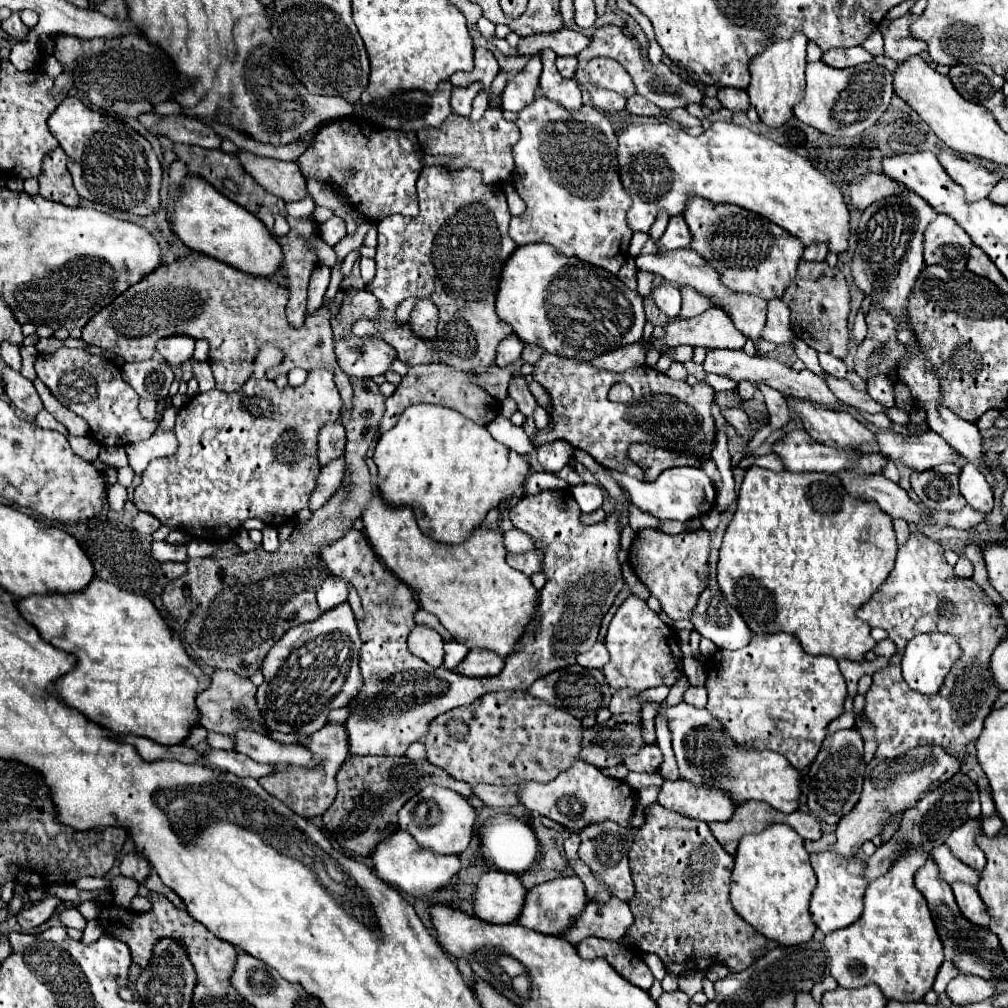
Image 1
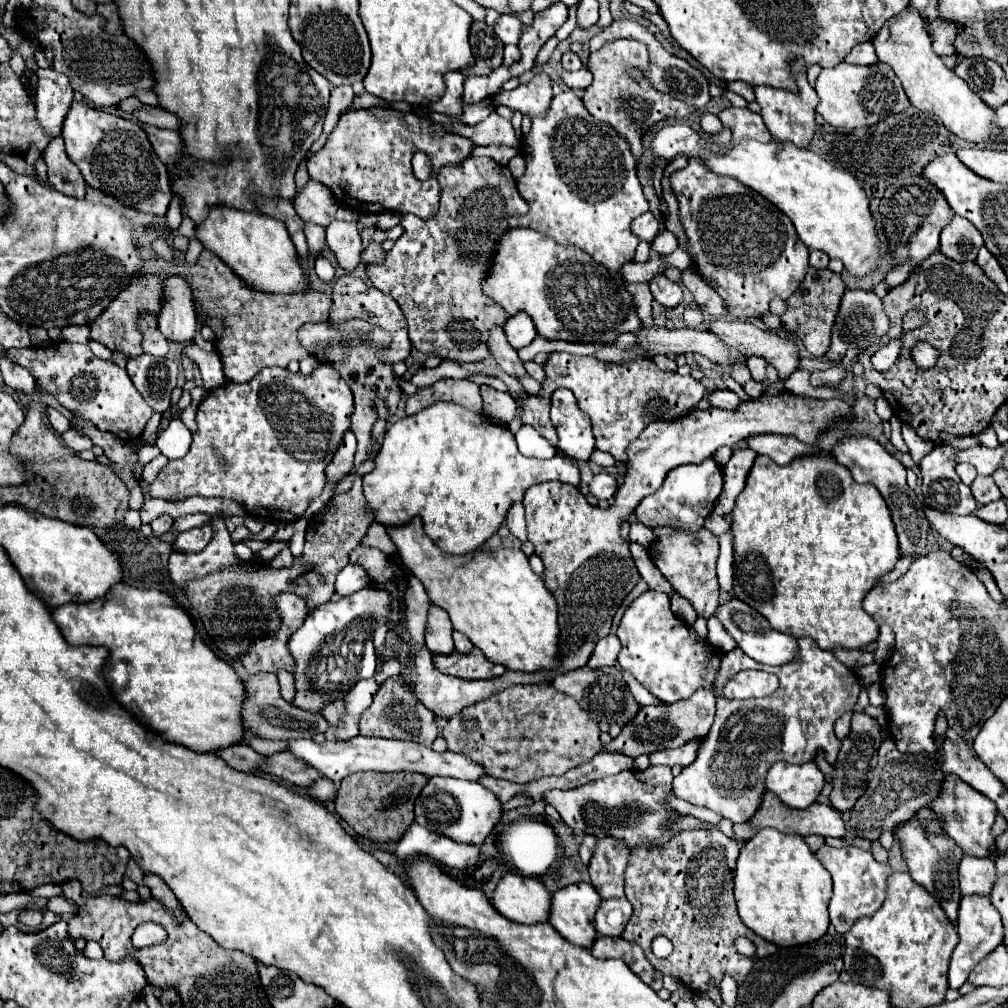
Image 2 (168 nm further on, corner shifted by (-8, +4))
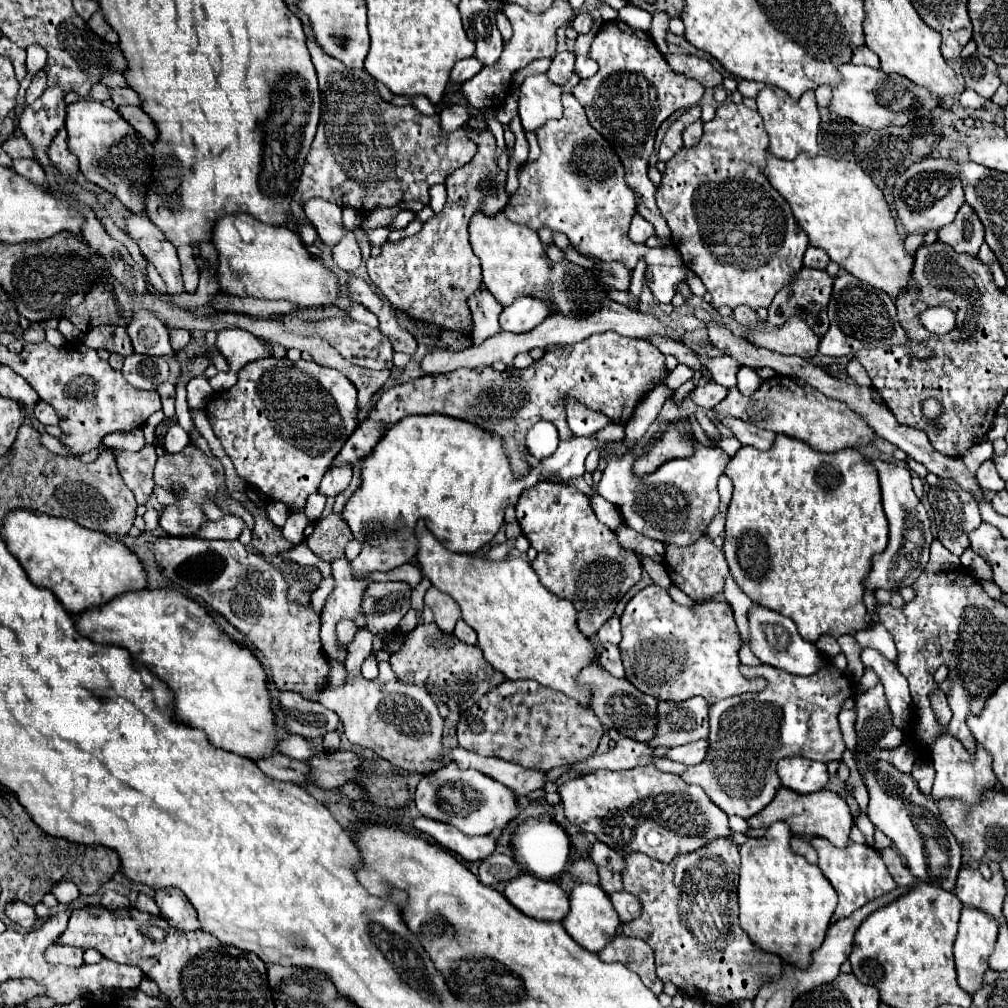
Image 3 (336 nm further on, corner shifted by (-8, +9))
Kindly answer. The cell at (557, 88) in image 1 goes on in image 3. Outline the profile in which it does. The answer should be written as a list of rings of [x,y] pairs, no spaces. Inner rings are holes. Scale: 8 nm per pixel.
[[[577,57],[575,73],[577,73],[581,79],[593,77],[593,75],[597,73],[597,61],[593,61],[591,57]]]

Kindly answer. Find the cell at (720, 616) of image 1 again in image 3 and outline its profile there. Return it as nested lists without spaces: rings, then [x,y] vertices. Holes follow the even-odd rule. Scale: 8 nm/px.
[[[753,605],[749,611],[749,625],[751,625],[751,651],[761,659],[761,663],[803,677],[813,675],[823,665],[825,657],[821,657],[819,649],[811,641],[805,641],[799,635],[795,623],[779,615],[777,611],[763,609],[761,605]]]

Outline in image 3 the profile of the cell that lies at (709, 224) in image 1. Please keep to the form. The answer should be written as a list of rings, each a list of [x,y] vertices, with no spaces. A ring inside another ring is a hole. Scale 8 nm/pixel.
[[[725,101],[723,105],[717,107],[717,115],[715,115],[709,123],[705,123],[701,141],[699,141],[695,147],[689,147],[689,149],[683,147],[681,151],[677,151],[677,153],[667,161],[663,179],[661,179],[661,183],[657,185],[657,195],[655,195],[655,197],[657,197],[659,211],[661,211],[661,215],[665,217],[669,229],[671,229],[671,233],[673,233],[673,235],[671,235],[671,243],[673,243],[673,247],[681,253],[683,265],[685,265],[689,271],[693,271],[697,277],[701,277],[701,281],[705,283],[707,291],[709,291],[711,297],[713,297],[713,303],[711,303],[711,305],[713,305],[715,309],[717,309],[717,307],[723,307],[723,305],[727,305],[727,307],[731,307],[731,309],[735,309],[737,305],[749,305],[749,307],[753,307],[753,309],[769,307],[771,301],[773,301],[773,297],[775,297],[775,293],[777,293],[779,289],[783,289],[783,287],[791,281],[791,277],[803,267],[803,255],[805,255],[805,249],[809,247],[809,239],[807,239],[807,233],[797,225],[797,221],[795,221],[795,217],[793,217],[793,211],[791,211],[791,207],[787,205],[787,201],[779,195],[777,189],[771,187],[767,175],[763,173],[765,159],[767,159],[767,147],[769,147],[769,135],[767,135],[767,131],[763,129],[763,119],[761,119],[761,115],[759,115],[757,111],[747,109],[743,103],[737,105],[737,103],[733,103],[733,101]]]

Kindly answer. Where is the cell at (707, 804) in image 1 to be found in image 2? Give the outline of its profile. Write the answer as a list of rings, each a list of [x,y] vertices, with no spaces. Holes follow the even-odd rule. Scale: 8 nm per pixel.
[[[797,638],[797,648],[799,660],[781,666],[759,664],[739,648],[721,656],[715,680],[717,716],[695,762],[685,766],[673,780],[673,794],[677,798],[709,808],[731,822],[747,822],[755,814],[765,792],[765,772],[771,764],[779,760],[791,764],[813,762],[819,750],[825,752],[829,764],[835,762],[841,742],[837,742],[833,724],[841,714],[855,708],[861,682],[833,652],[821,650],[815,640]],[[745,668],[773,672],[779,678],[779,688],[765,698],[727,700],[721,694],[723,684]]]

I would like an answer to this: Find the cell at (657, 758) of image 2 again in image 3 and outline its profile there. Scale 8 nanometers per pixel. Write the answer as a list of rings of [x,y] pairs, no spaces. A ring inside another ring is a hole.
[[[699,739],[695,743],[687,743],[687,745],[669,749],[665,757],[685,763],[685,765],[697,765],[697,763],[703,763],[703,757],[707,757],[707,751],[709,751],[709,739]]]

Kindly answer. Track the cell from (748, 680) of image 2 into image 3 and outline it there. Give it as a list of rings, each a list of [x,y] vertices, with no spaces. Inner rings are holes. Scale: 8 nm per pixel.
[[[649,585],[645,589],[641,589],[625,607],[623,615],[621,615],[621,627],[623,627],[623,639],[619,643],[619,649],[623,651],[623,667],[625,667],[625,675],[627,679],[639,689],[645,691],[647,695],[659,699],[659,701],[685,701],[691,699],[695,695],[703,697],[709,705],[725,699],[725,697],[733,697],[733,695],[741,695],[741,693],[749,693],[749,691],[761,691],[765,687],[763,679],[745,679],[739,673],[739,633],[737,633],[737,625],[733,619],[733,609],[729,607],[727,601],[703,601],[703,603],[695,603],[693,607],[685,607],[685,605],[677,605],[667,589],[659,587],[659,585]],[[645,651],[683,651],[681,657],[669,659],[669,655],[663,655],[663,673],[665,673],[665,681],[645,681],[645,663],[647,669],[651,669],[651,661],[655,661],[657,665],[657,657],[647,657]]]

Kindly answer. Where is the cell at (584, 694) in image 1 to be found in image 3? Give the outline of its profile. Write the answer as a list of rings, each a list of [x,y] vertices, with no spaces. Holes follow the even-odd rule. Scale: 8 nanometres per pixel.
[[[601,665],[585,667],[579,673],[579,683],[591,687],[593,691],[591,711],[599,717],[605,729],[617,729],[621,735],[635,741],[643,741],[643,743],[655,737],[655,715],[657,715],[657,705],[659,705],[655,697],[641,693],[627,679],[611,677]]]

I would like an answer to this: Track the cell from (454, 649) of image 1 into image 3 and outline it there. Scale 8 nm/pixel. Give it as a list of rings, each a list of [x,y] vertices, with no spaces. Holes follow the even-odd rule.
[[[459,619],[459,623],[457,623],[457,627],[455,627],[455,631],[453,631],[461,641],[465,641],[465,643],[469,643],[469,645],[477,645],[477,633],[463,621],[463,619]]]

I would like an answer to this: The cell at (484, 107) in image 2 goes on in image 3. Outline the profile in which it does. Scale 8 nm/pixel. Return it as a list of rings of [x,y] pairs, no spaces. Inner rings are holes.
[[[451,105],[441,111],[439,123],[443,131],[455,131],[461,129],[469,121],[469,109],[465,105]]]

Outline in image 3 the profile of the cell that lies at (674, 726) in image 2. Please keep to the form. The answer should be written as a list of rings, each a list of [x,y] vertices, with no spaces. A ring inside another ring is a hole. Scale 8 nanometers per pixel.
[[[693,697],[681,703],[659,703],[657,737],[649,741],[651,747],[677,747],[705,739],[709,735],[709,705],[703,697]]]

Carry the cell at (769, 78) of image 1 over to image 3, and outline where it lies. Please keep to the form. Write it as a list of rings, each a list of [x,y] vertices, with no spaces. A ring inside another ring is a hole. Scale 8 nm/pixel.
[[[765,87],[757,95],[757,111],[763,117],[765,129],[769,133],[769,153],[779,159],[795,159],[799,153],[807,153],[811,157],[817,155],[817,133],[819,133],[819,109],[815,103],[815,93],[807,91],[799,101],[793,101],[787,91],[779,87]]]

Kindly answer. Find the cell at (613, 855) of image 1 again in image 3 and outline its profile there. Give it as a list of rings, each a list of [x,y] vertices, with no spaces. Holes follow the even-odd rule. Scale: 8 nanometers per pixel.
[[[599,867],[599,877],[601,877],[601,887],[603,887],[603,891],[607,895],[623,889],[623,881],[621,881],[619,873],[613,873],[613,871],[605,869],[605,867]]]

